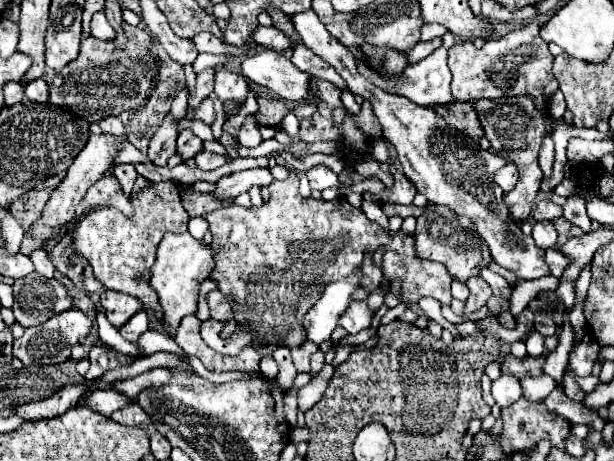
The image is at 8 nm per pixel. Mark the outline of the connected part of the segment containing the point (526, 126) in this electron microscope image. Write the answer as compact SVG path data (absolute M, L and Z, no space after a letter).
M508 96L498 100L476 100L476 110L482 126L486 128L486 138L490 140L492 148L504 150L506 156L518 166L520 178L512 192L508 192L504 198L508 202L508 210L512 210L514 220L524 220L532 212L532 204L536 200L536 194L542 184L542 170L538 166L538 150L542 146L542 140L546 138L546 130L552 124L552 116L548 116L544 110L538 110L534 106L534 98L524 96Z

